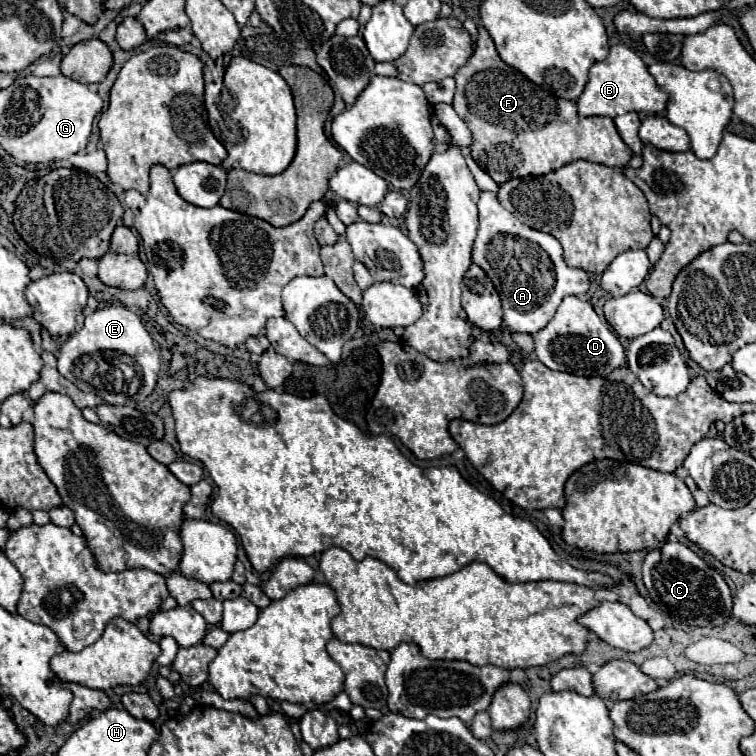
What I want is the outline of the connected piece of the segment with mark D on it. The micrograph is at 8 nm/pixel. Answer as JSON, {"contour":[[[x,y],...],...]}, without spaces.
{"contour":[[[566,296],[562,300],[546,328],[534,334],[534,346],[534,354],[544,366],[576,376],[608,376],[612,370],[626,364],[624,346],[618,336],[610,330],[606,320],[594,312],[592,304],[578,296]]]}

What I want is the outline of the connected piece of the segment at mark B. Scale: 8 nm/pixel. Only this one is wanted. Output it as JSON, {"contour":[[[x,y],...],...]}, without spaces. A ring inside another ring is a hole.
{"contour":[[[616,44],[610,48],[606,60],[596,62],[590,68],[590,80],[578,98],[578,114],[580,116],[608,116],[616,118],[626,112],[646,112],[646,114],[660,114],[666,108],[668,94],[660,90],[650,76],[646,64],[624,44]]]}

